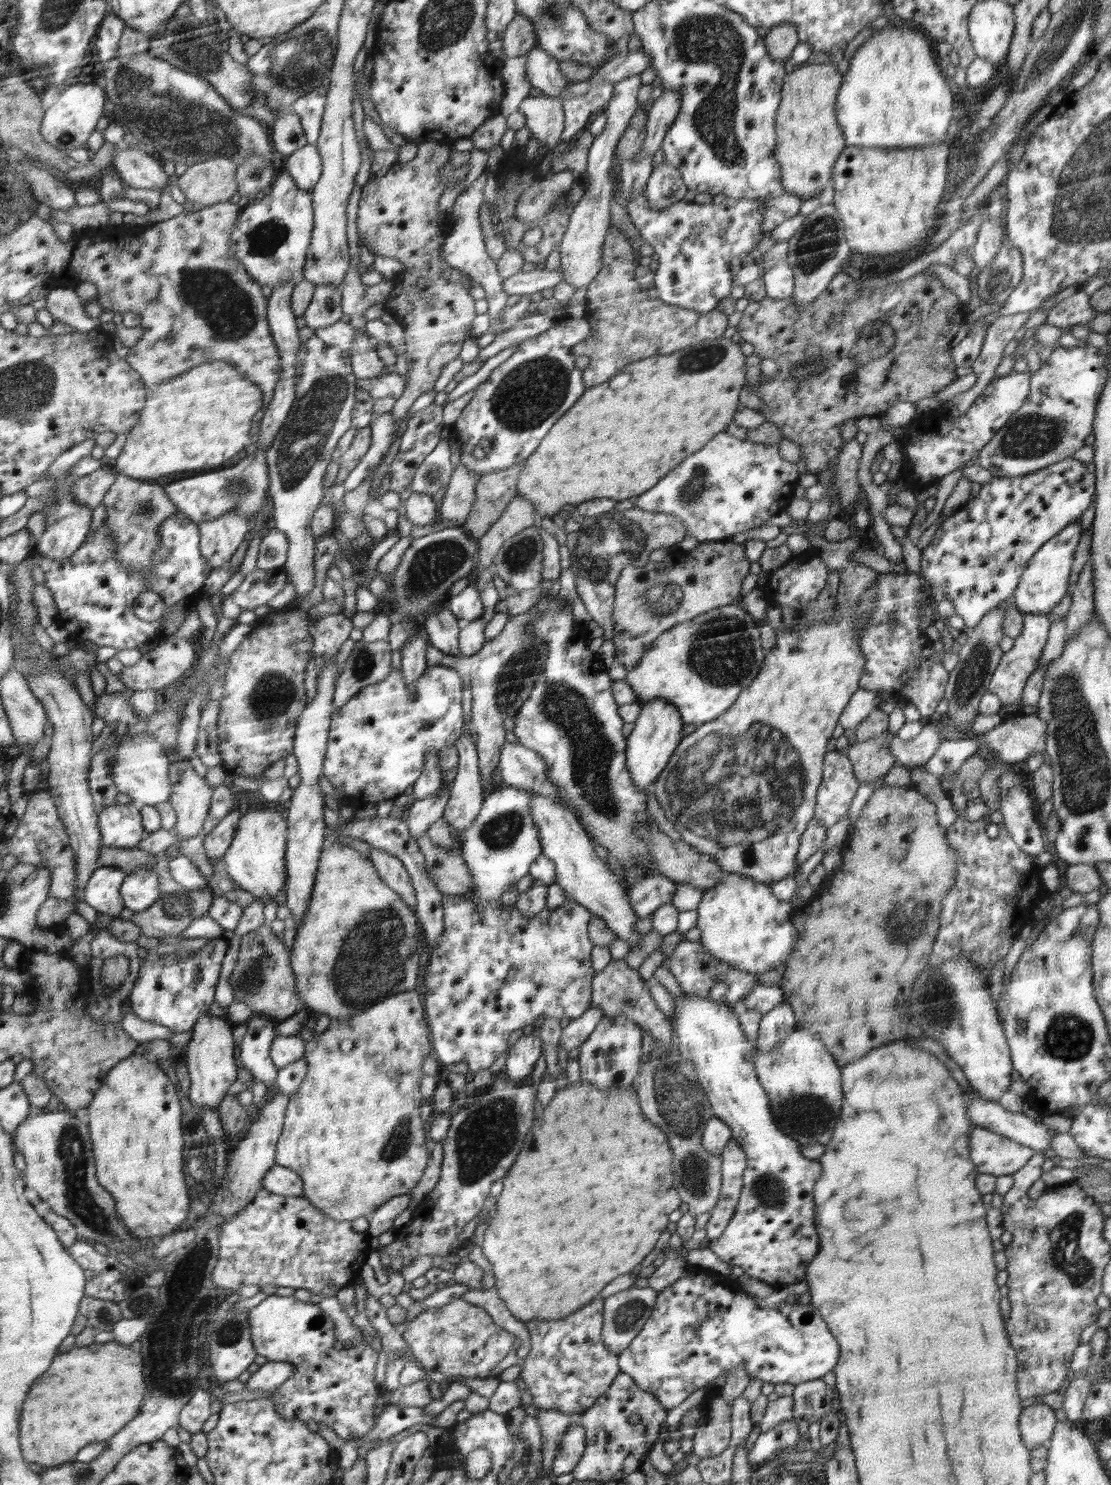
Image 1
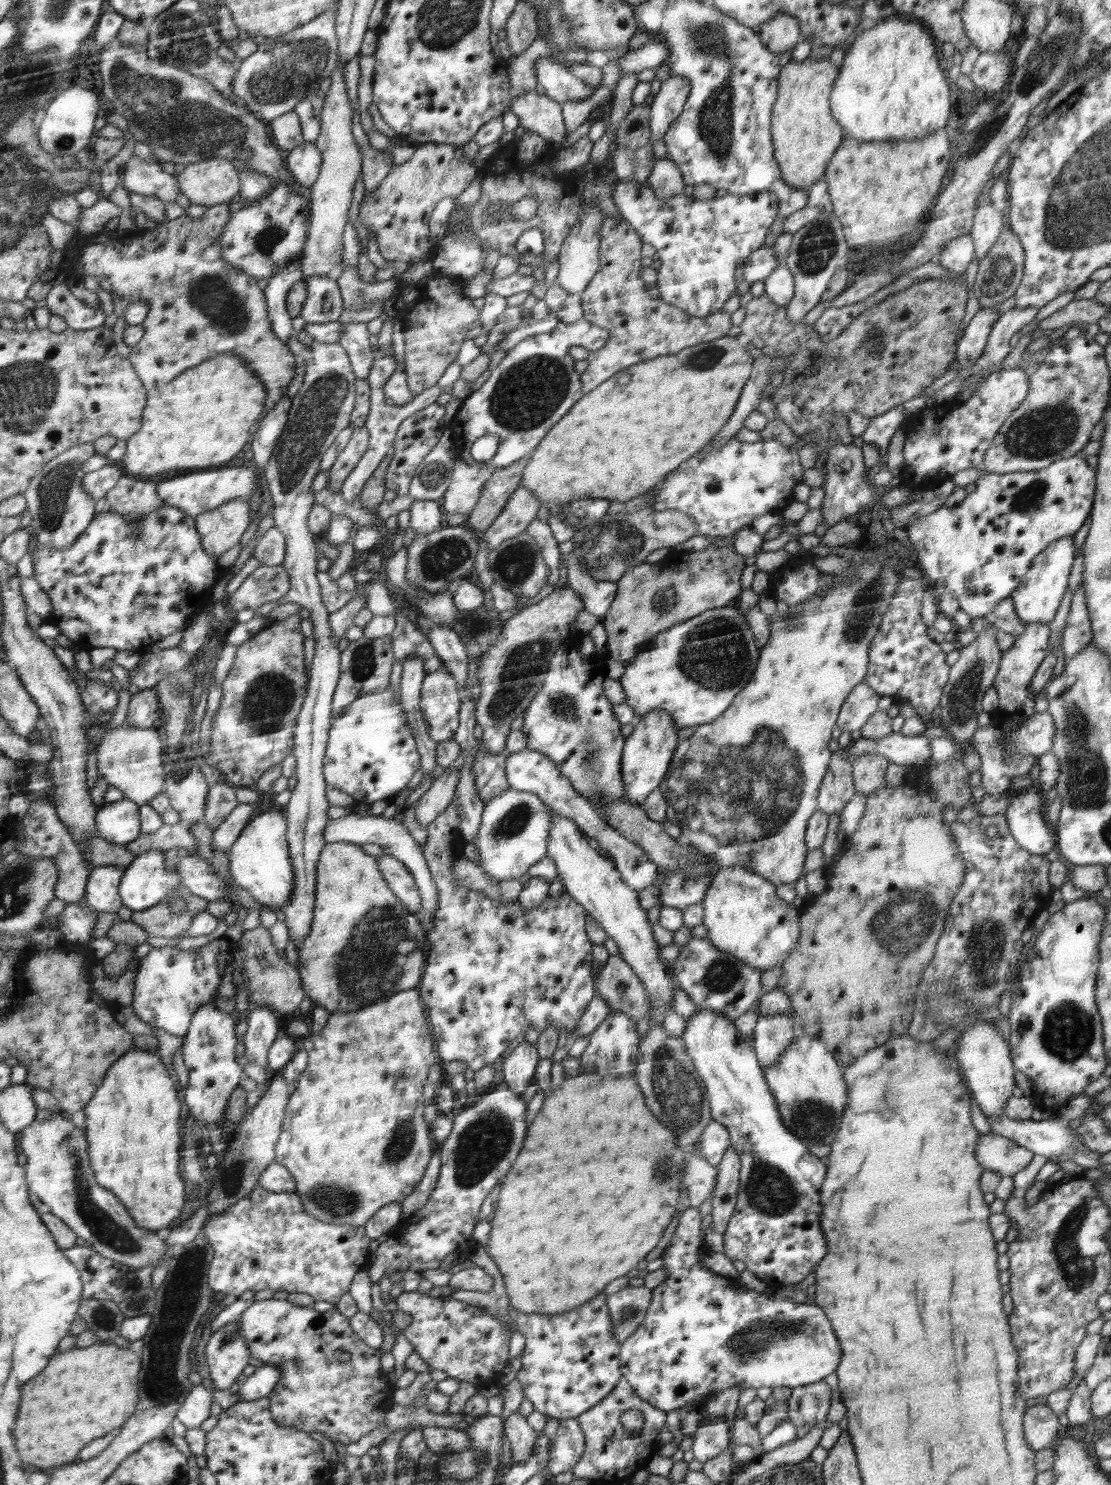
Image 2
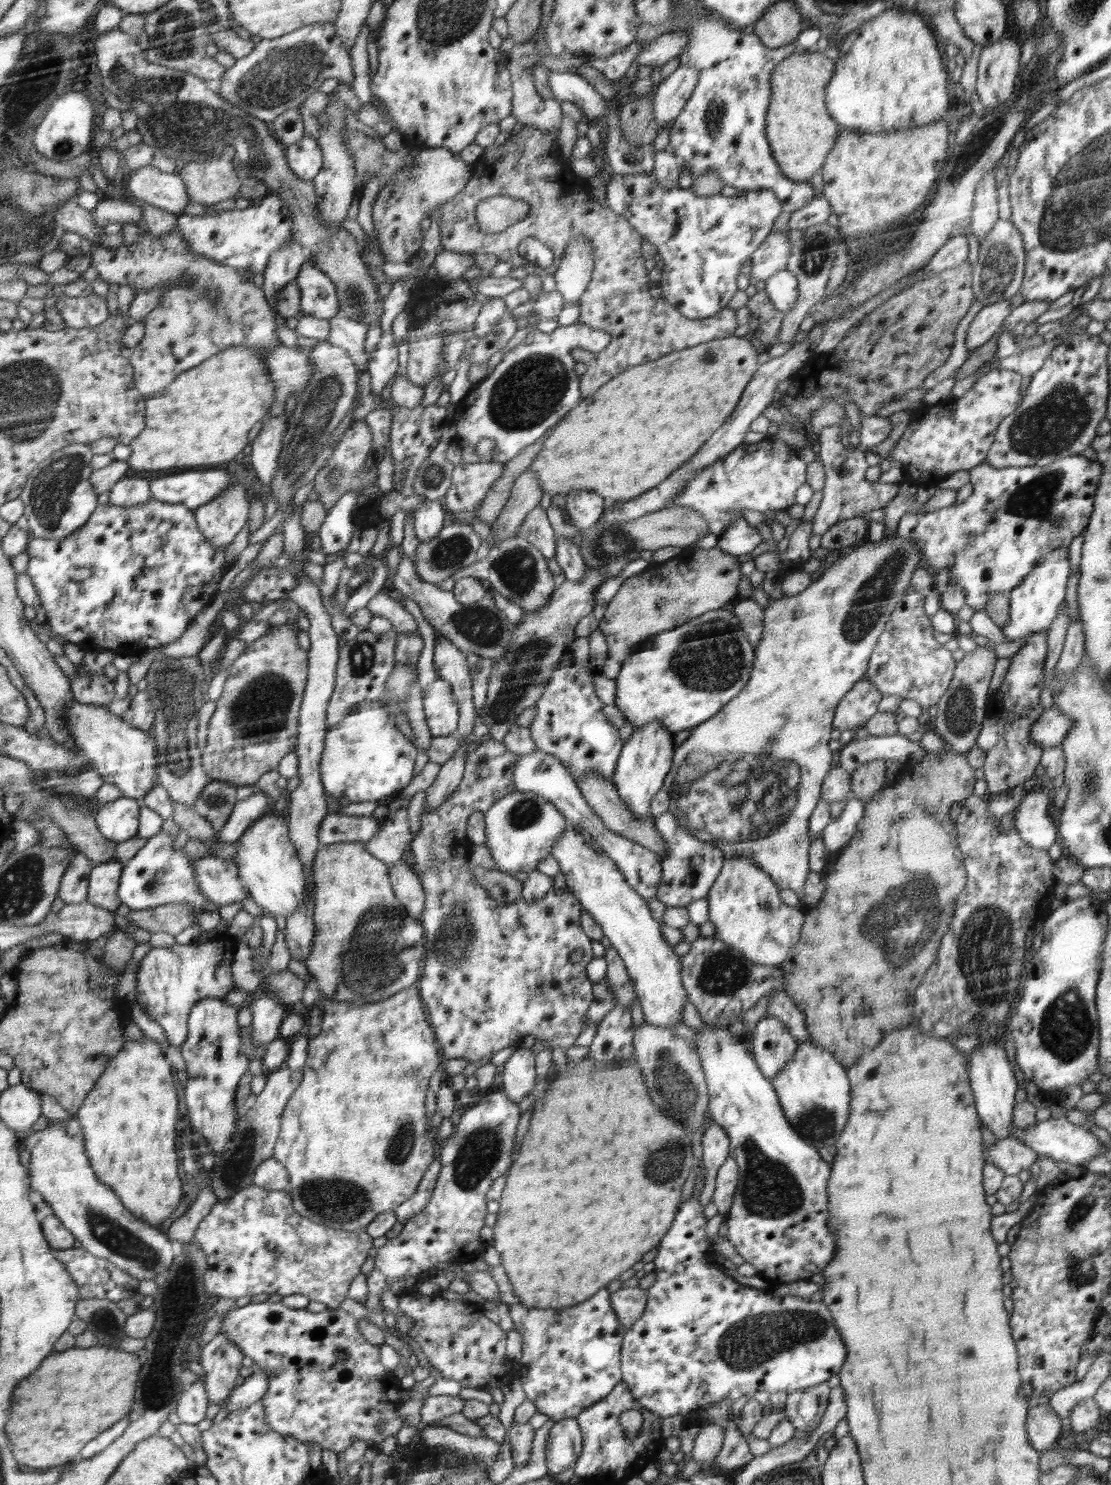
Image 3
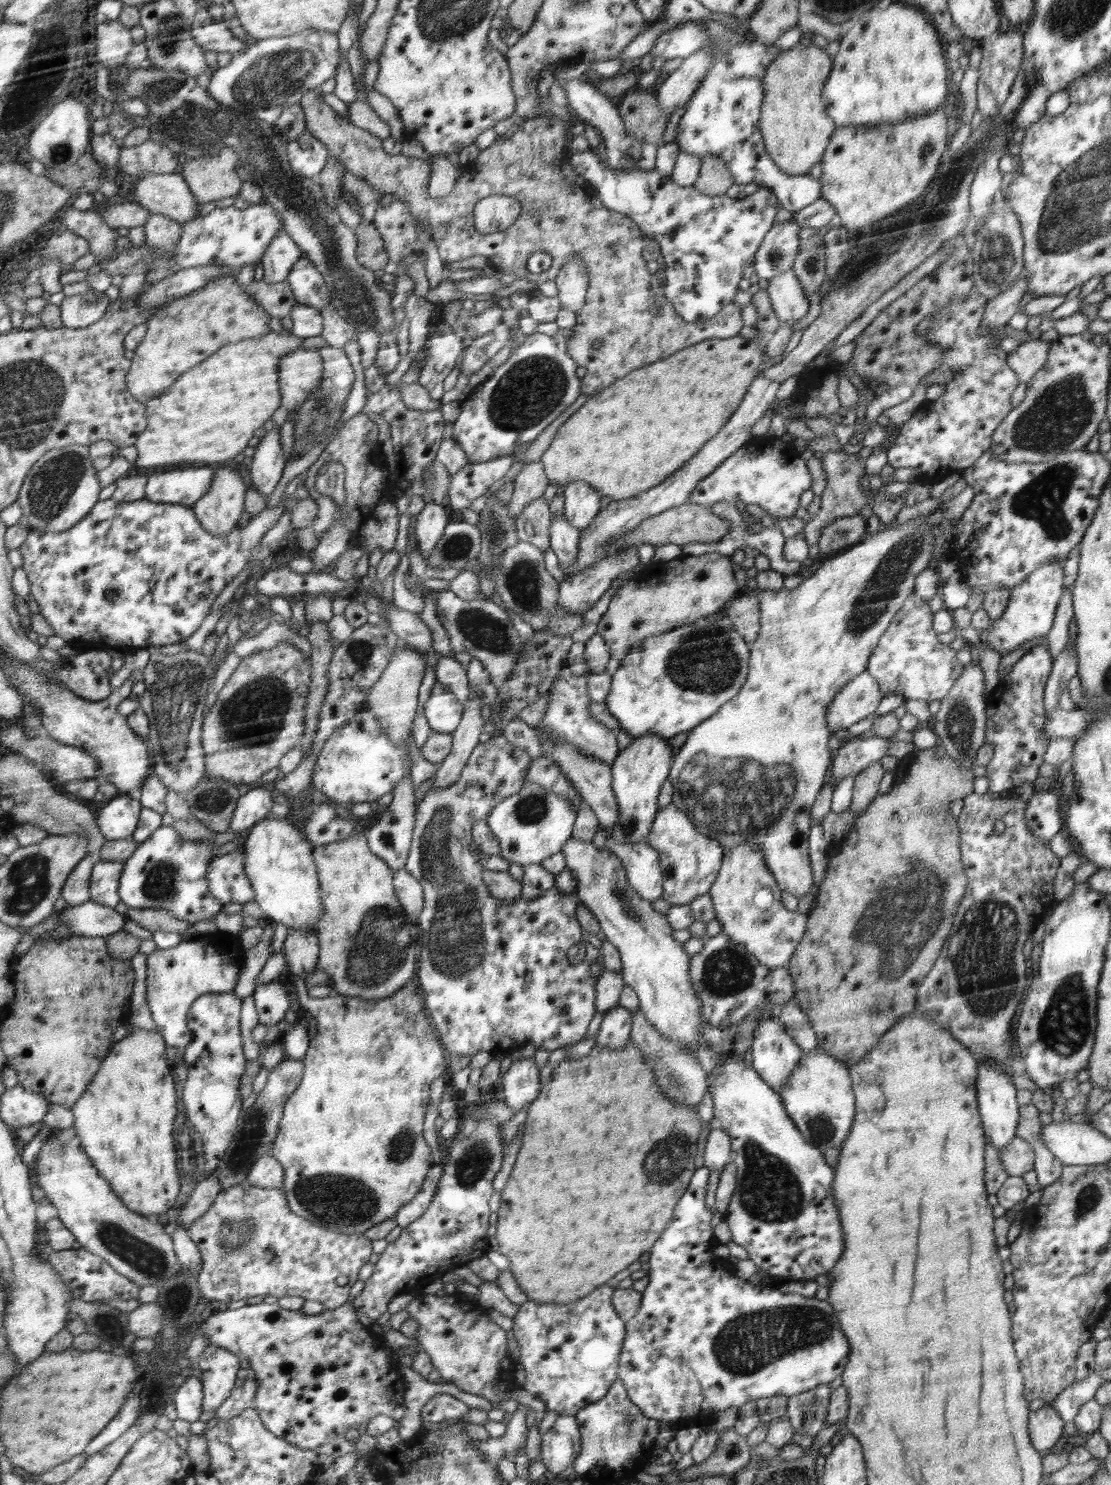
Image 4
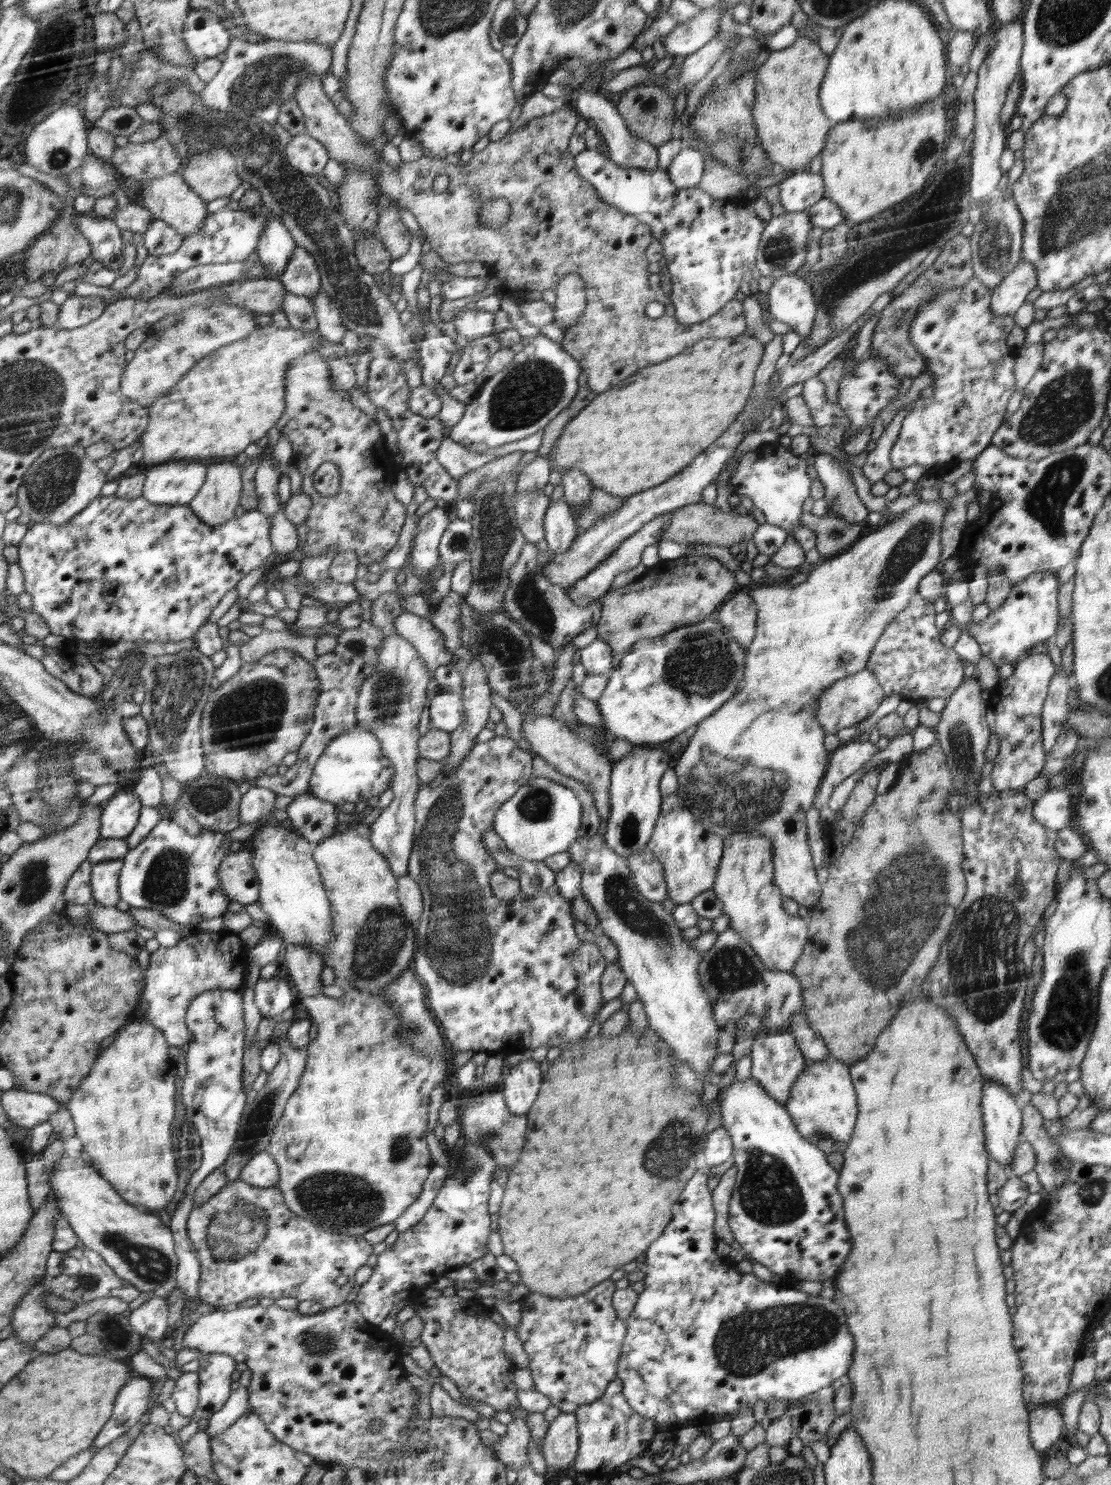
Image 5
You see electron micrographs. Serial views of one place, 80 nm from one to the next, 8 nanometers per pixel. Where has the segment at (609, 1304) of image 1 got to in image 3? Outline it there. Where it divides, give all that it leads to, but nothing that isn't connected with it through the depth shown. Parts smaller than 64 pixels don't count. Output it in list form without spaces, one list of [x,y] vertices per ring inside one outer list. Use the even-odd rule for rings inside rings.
[[[638,1286],[622,1287],[620,1290],[611,1293],[612,1306],[614,1306],[617,1318],[626,1332],[641,1317],[647,1300],[647,1291]]]

